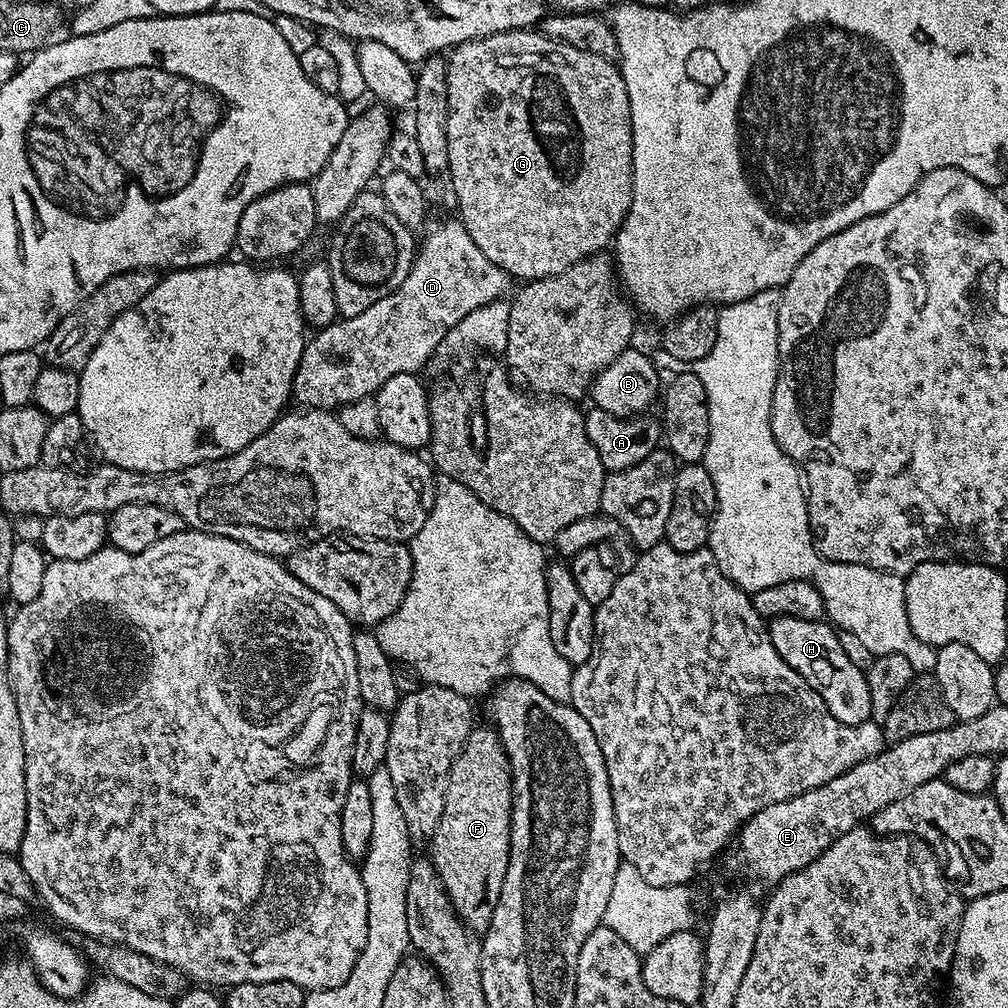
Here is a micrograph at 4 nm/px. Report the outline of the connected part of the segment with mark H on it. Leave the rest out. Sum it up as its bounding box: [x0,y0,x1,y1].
[766,616,872,724]

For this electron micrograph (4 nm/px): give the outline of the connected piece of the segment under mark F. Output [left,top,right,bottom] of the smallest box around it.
[430,727,512,934]

